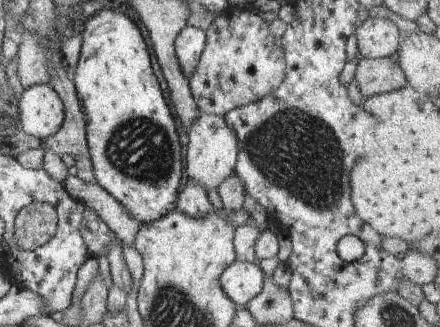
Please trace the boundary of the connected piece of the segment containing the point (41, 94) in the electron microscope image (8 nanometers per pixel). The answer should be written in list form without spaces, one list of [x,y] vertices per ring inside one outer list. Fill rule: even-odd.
[[[40,83],[28,87],[19,99],[19,122],[22,130],[30,136],[46,140],[56,134],[65,119],[65,106],[50,83]]]

